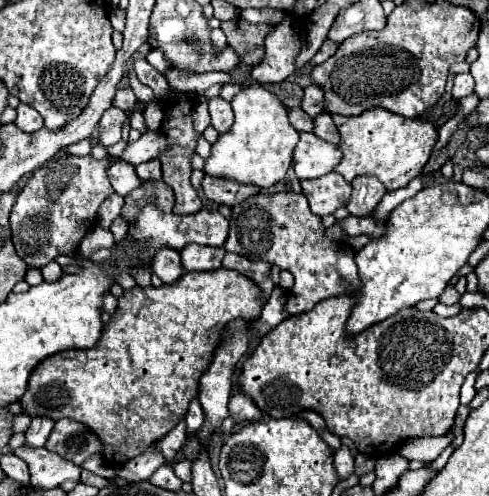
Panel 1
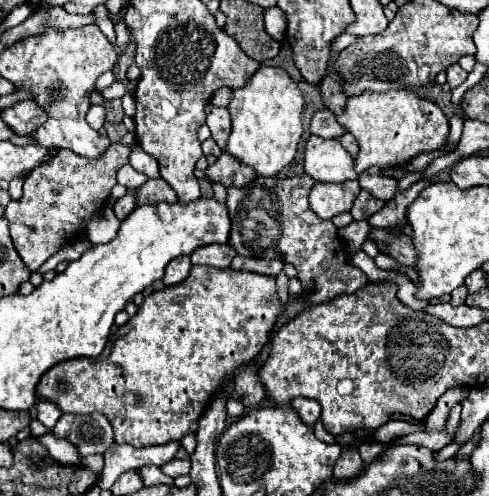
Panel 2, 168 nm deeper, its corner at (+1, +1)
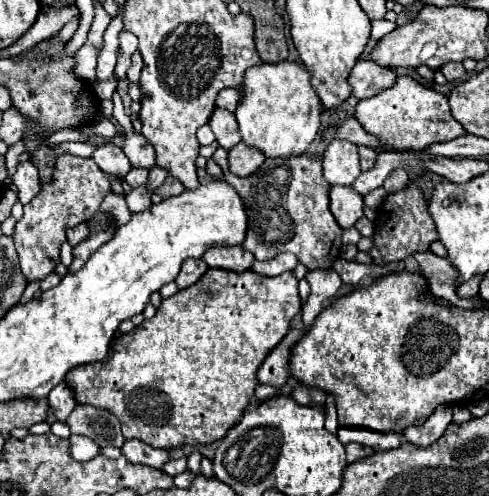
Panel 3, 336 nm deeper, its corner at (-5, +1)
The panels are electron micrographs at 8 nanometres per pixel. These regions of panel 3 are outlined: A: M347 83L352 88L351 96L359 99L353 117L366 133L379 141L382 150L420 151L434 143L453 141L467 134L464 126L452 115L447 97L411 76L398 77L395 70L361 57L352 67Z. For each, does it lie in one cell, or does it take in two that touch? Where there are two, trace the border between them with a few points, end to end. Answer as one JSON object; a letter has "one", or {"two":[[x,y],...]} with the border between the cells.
{"A":{"two":[[397,76],[390,86],[379,90],[368,98],[359,100]]}}

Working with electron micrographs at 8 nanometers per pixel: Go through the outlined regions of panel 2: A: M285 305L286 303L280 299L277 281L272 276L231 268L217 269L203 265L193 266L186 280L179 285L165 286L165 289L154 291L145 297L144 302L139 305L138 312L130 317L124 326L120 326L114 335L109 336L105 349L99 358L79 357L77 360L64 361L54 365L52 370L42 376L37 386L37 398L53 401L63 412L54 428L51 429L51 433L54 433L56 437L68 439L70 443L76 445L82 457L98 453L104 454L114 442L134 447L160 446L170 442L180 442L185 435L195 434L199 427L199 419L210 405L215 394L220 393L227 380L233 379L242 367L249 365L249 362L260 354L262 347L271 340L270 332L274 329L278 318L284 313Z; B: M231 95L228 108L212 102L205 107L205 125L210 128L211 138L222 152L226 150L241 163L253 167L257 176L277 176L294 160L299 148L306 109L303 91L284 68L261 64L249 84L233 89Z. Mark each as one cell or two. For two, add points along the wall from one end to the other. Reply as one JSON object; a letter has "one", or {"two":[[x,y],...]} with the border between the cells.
{"A":{"two":[[63,413],[83,414],[94,411],[100,412],[111,425],[115,441]]},"B":{"two":[[228,108],[230,132],[225,149]]}}

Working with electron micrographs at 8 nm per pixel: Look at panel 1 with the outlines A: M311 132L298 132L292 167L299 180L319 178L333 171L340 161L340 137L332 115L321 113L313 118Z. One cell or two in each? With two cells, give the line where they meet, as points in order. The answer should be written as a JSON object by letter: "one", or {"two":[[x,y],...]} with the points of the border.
{"A":{"two":[[311,131],[325,141],[337,145]]}}

